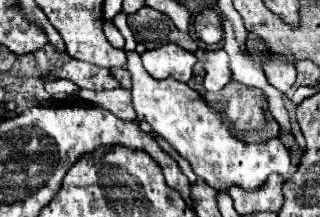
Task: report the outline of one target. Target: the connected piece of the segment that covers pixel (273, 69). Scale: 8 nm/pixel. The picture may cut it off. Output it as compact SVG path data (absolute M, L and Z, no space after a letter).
M266 53L266 63L264 63L264 73L268 77L268 83L276 87L282 93L288 93L296 81L296 67L292 63L280 63L278 57L272 57Z

